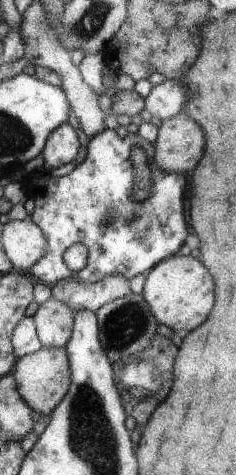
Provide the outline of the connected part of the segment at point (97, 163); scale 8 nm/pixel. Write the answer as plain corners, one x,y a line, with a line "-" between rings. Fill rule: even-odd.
108,128
104,129
97,137
89,139
87,143
88,145
86,159
84,160
84,162
82,162
82,164
76,166
76,168
68,175
65,175
63,177
53,177
46,172
43,174
41,174
41,172
40,174
36,172
27,174
22,180
22,186
24,187
27,196
34,198
35,200
32,219
38,224
40,228
42,228
44,232
46,232
47,236
47,252
45,253
43,259
30,270
30,274
33,274
36,279
49,286
52,286
55,282
58,282
58,280
68,281
71,279
83,283
95,283
99,280
102,280
105,276
110,276
110,274
119,274
125,276
128,280
130,280
137,274
146,272
146,270
150,270
151,268
156,267
157,264
161,263
163,260
169,259
171,256
180,254
178,250
182,248
182,244
184,244
184,240
186,240
186,236
188,236
188,226
186,226
186,218
184,218
184,192
186,192
186,178
184,178
185,174
166,172
160,165
154,165
152,163
155,151
155,146
153,143
148,142
145,138
142,138
138,133
128,133
125,137
122,138
122,136
120,136
118,132
114,131
114,129
-
138,145
140,145
146,151
149,165
151,165
151,177
153,182
151,186
152,192
150,193
150,196
141,203
137,203
131,197
131,192
134,184
134,169
131,161
131,150
133,149
133,146
-
110,209
114,209
117,212
117,215
111,221
109,220
-
78,242
80,242
80,244
84,244
84,246
88,248
88,258
86,265
81,270
74,271
68,268
66,262
64,262
64,259
62,259
62,254
64,254
64,251
67,248
70,248
72,244
78,244

